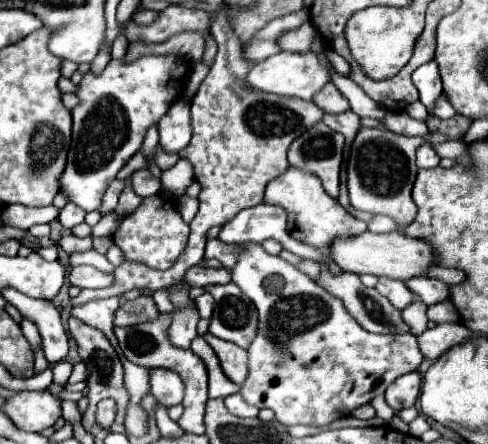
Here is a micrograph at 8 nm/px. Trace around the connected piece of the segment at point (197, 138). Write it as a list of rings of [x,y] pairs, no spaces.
[[[214,16],[212,34],[218,42],[218,54],[198,94],[190,102],[192,140],[182,152],[178,152],[180,158],[192,164],[194,178],[202,186],[198,194],[200,210],[196,218],[190,222],[190,238],[186,250],[170,270],[162,272],[150,270],[148,266],[124,262],[114,270],[112,286],[102,290],[82,290],[80,296],[70,299],[72,306],[88,302],[92,298],[120,296],[126,290],[134,288],[162,290],[180,284],[182,274],[202,260],[208,230],[212,226],[222,226],[224,222],[230,222],[240,210],[260,204],[270,178],[276,178],[288,166],[286,150],[290,142],[298,138],[298,134],[306,132],[306,128],[314,126],[314,122],[322,120],[324,112],[318,110],[314,102],[258,92],[246,84],[246,74],[252,66],[244,58],[242,46],[238,38],[234,38],[230,24],[226,22],[226,16]]]

